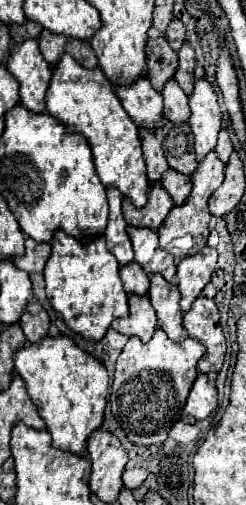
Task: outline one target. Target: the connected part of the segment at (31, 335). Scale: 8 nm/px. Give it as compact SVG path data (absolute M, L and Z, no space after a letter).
M31 299L19 325L21 325L29 343L39 343L43 337L49 335L49 315L37 299Z

